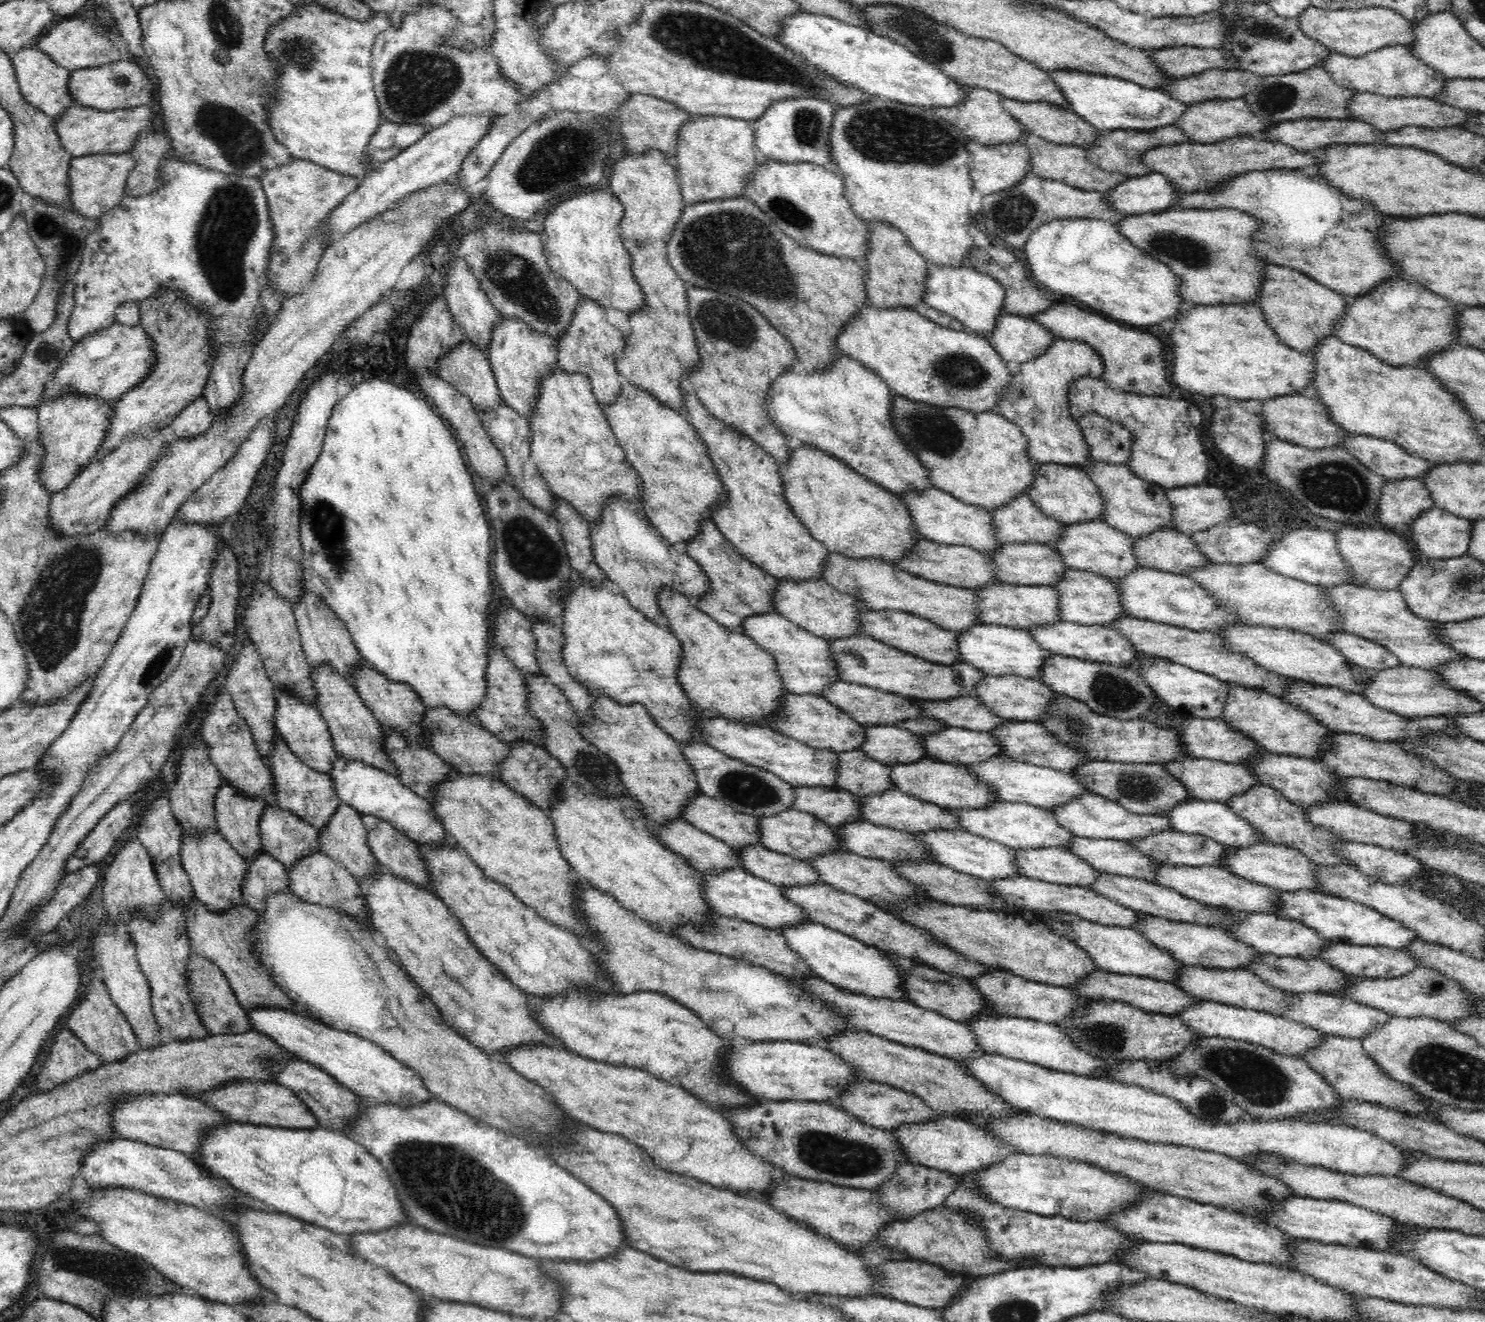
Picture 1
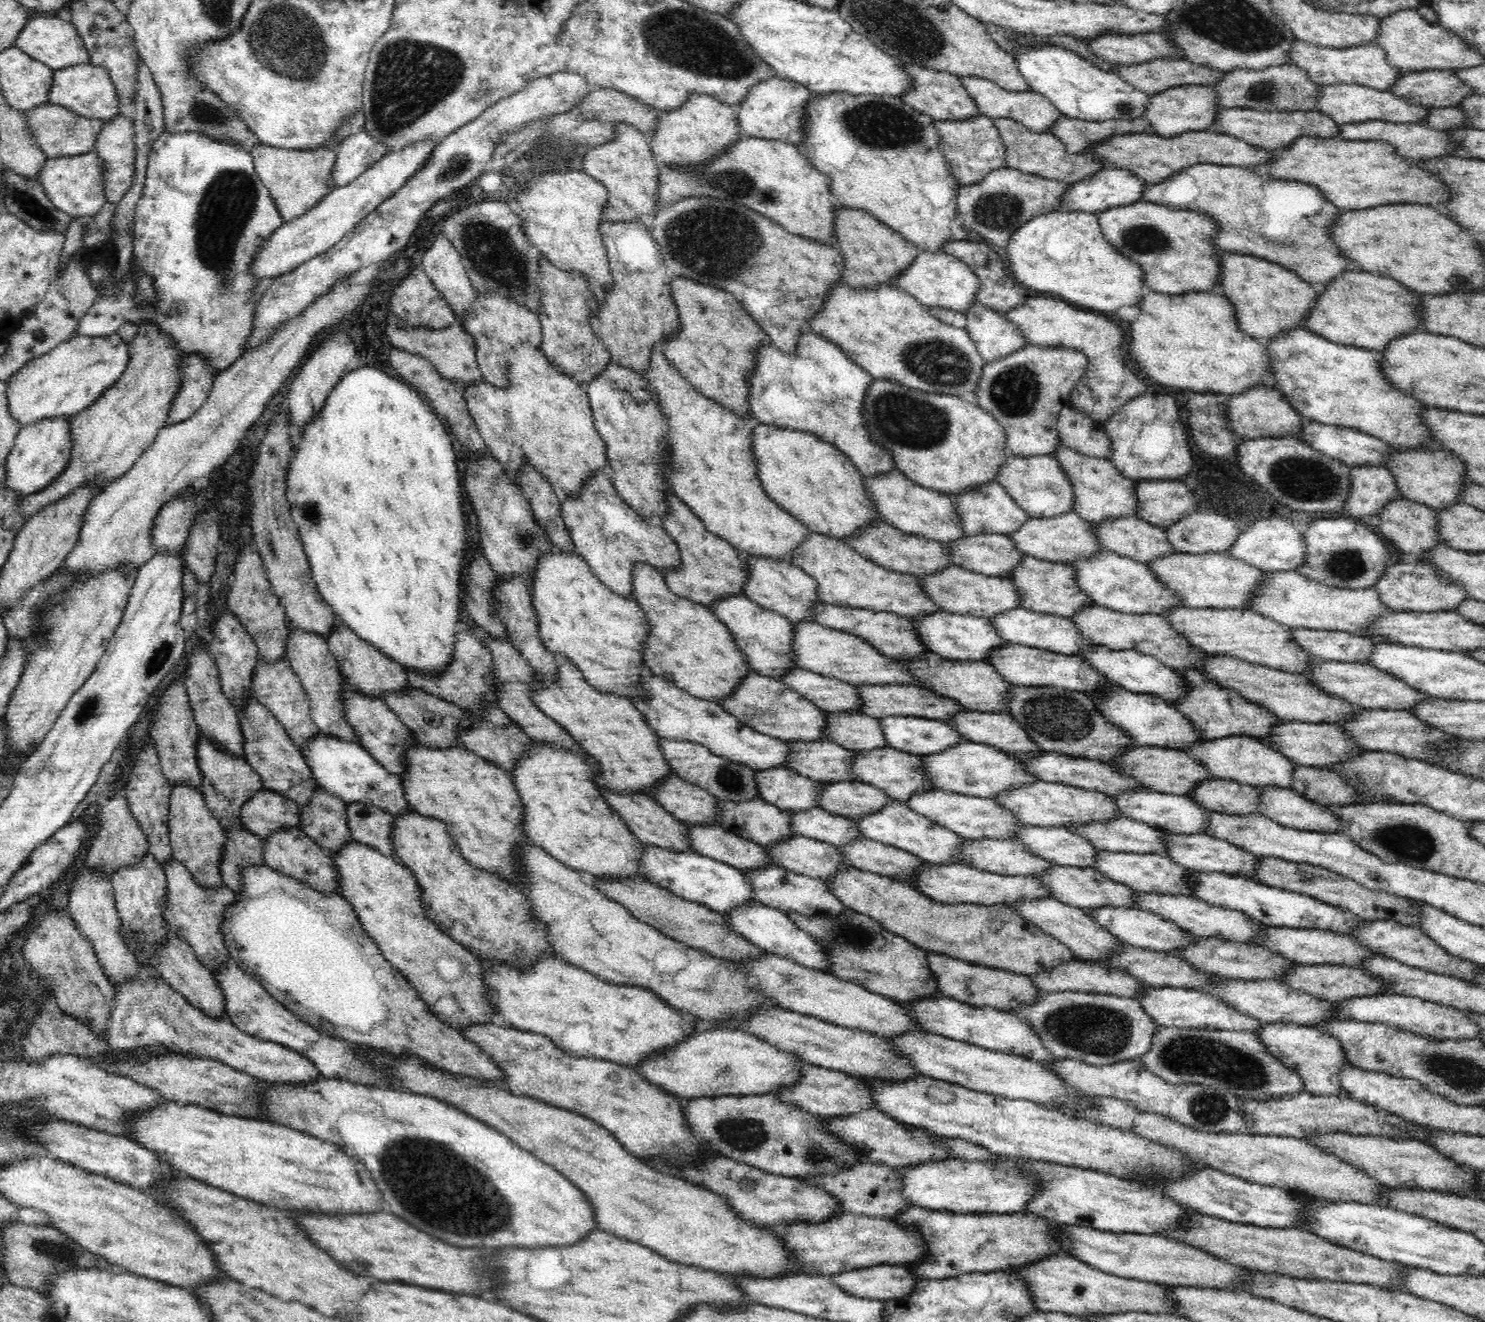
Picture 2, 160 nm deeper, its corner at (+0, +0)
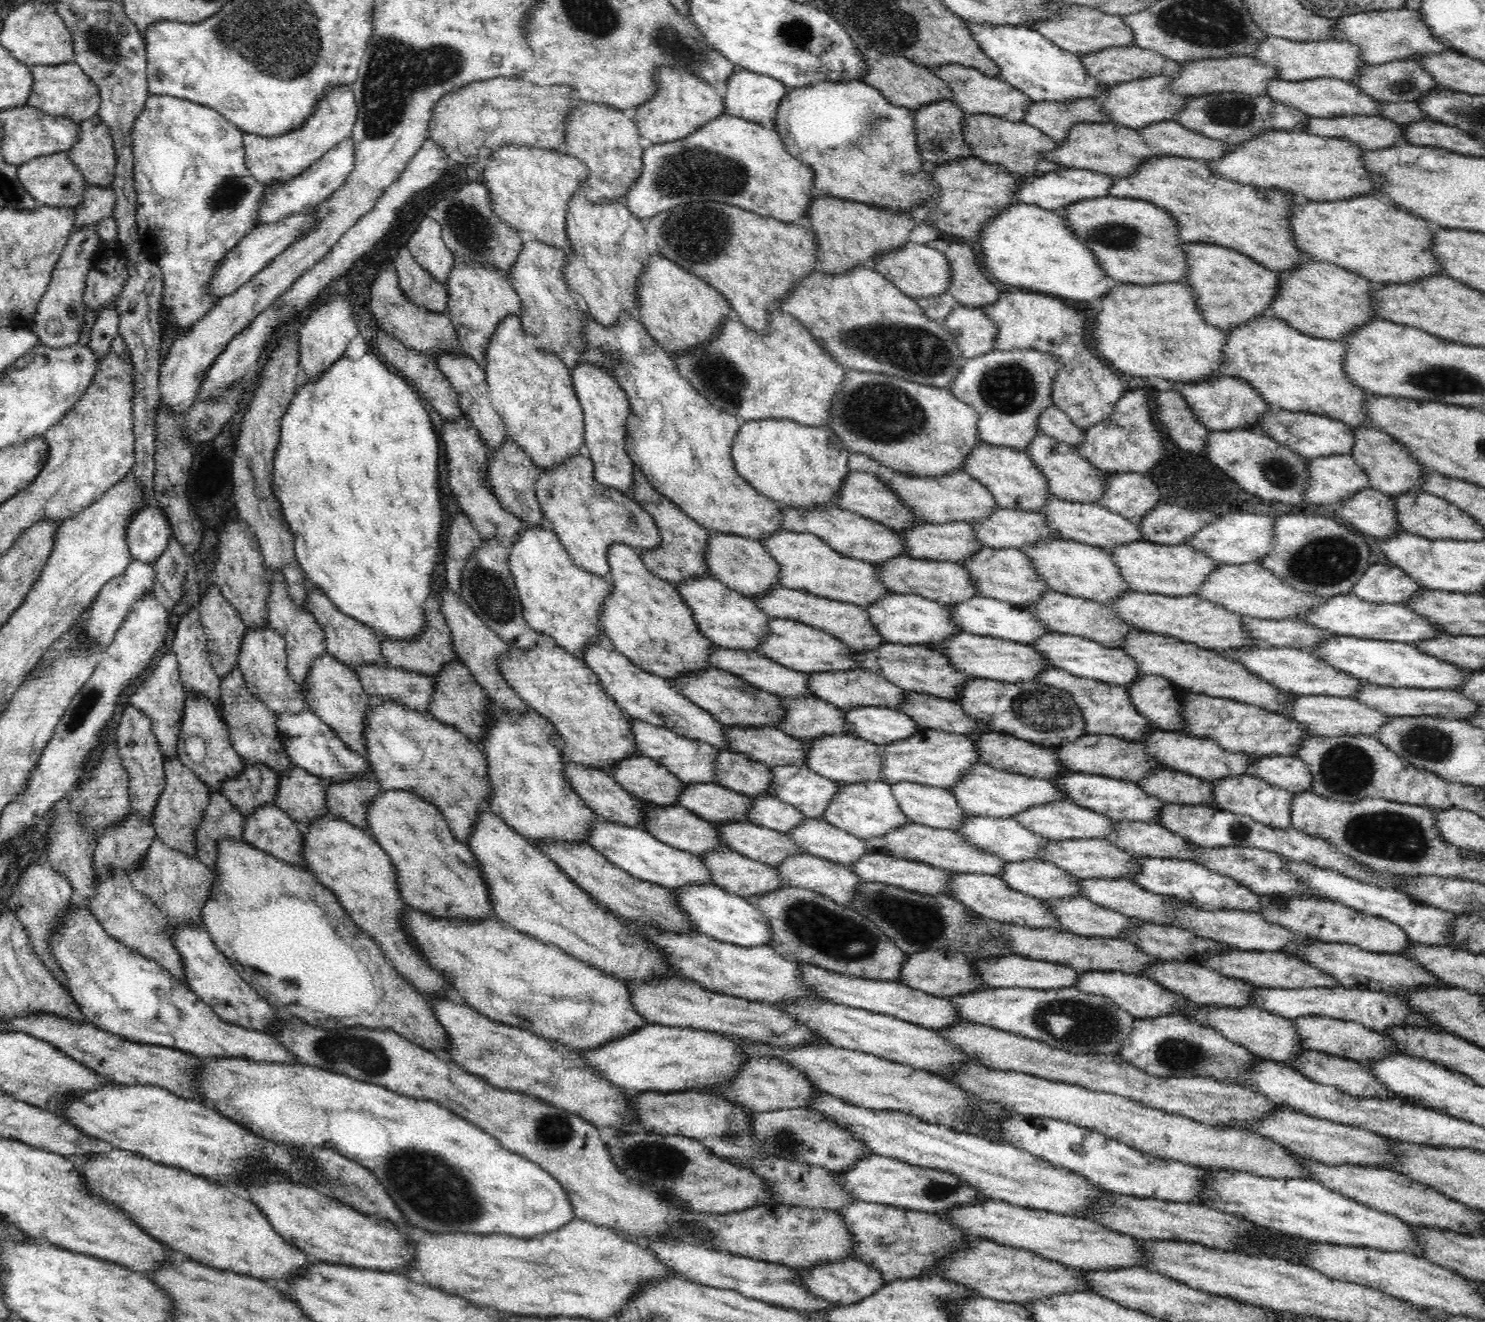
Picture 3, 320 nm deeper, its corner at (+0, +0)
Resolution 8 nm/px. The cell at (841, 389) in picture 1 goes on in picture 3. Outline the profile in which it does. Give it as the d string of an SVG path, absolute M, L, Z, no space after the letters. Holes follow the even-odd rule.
M770 311L769 331L758 333L744 326L739 318L730 318L719 326L709 343L696 345L691 349L673 352L671 359L678 374L686 379L710 405L724 409L728 414L744 421L771 419L792 419L802 426L825 426L828 428L828 410L836 398L846 368L836 361L814 340L810 331L792 315L782 311Z

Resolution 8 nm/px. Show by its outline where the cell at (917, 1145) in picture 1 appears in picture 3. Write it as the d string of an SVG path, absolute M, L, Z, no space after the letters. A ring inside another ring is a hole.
M808 1108L771 1110L754 1113L755 1140L767 1156L821 1166L828 1172L849 1169L857 1160L871 1157L870 1149L849 1130L830 1121L825 1114Z

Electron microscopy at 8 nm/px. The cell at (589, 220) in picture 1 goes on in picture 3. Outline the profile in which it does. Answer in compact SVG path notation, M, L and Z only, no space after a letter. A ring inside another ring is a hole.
M516 143L502 145L493 153L494 156L487 160L481 173L484 177L483 182L486 183L493 213L518 232L528 232L539 241L566 250L569 247L566 234L568 203L571 196L579 192L581 184L585 181L588 174L586 166L578 158L563 154L558 149L544 149L530 145L516 145Z

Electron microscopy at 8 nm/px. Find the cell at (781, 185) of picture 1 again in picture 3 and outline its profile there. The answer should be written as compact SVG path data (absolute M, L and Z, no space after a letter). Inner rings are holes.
M724 112L717 119L699 126L683 139L653 143L643 150L643 156L641 173L623 201L628 210L644 222L676 206L714 201L739 206L764 217L774 217L784 223L807 224L807 210L813 198L813 170L787 152L785 143L775 129L767 129L756 122Z

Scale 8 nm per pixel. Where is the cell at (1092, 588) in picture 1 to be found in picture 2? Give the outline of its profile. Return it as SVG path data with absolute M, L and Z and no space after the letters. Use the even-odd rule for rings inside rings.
M1026 555L1004 578L1011 580L1021 594L1022 608L1037 612L1055 614L1059 617L1071 618L1084 605L1094 605L1079 589L1073 565L1045 561Z

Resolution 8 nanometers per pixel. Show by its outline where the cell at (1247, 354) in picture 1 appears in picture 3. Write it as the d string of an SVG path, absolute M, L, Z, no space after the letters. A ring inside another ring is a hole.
M1116 282L1116 285L1099 299L1102 306L1100 306L1098 310L1094 310L1094 318L1089 320L1090 326L1087 328L1087 330L1089 330L1087 334L1090 334L1090 347L1093 347L1096 354L1102 357L1105 362L1114 365L1128 376L1142 377L1144 380L1147 378L1158 377L1166 379L1167 381L1174 381L1175 383L1206 382L1206 380L1210 380L1212 376L1215 376L1215 371L1220 370L1220 365L1224 365L1223 352L1221 352L1221 350L1224 348L1227 339L1227 331L1222 331L1218 327L1212 326L1205 321L1205 318L1199 311L1197 302L1195 302L1193 290L1185 282L1165 282L1152 285Z

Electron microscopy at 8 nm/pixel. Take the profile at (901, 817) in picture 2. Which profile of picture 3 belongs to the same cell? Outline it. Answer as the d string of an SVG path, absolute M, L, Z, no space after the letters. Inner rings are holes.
M884 781L840 783L833 799L823 812L823 818L832 826L861 839L879 837L909 823L892 794L892 787Z

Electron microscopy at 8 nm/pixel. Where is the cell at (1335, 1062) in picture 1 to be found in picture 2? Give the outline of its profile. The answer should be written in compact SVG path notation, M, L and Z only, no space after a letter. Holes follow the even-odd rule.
M1292 1022L1263 1023L1254 1033L1258 1035L1270 1054L1301 1076L1304 1091L1316 1096L1338 1097L1344 1094L1339 1083L1339 1072L1349 1060L1345 1057L1337 1038L1314 1026Z

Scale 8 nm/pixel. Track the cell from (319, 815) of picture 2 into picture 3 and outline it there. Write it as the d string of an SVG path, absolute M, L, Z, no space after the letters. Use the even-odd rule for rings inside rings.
M294 765L287 773L279 774L278 786L275 805L299 825L330 815L324 780L319 776Z

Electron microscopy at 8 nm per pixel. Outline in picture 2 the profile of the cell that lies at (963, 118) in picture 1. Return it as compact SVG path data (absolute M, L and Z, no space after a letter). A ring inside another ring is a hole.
M903 63L903 69L909 74L913 85L907 93L900 95L899 98L904 104L917 110L918 113L932 117L936 121L962 120L968 117L984 115L978 110L974 99L968 94L959 76L925 69L908 63Z

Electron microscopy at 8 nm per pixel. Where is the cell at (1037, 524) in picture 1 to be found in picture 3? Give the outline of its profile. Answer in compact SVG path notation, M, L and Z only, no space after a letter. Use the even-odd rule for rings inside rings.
M850 451L847 461L850 471L870 472L875 474L876 478L881 478L889 489L897 494L906 509L910 509L915 516L919 516L928 523L942 524L954 521L969 523L974 519L985 519L990 513L1002 508L998 505L998 501L994 500L994 495L982 486L981 482L963 470L952 471L937 477L915 477L884 466L867 454Z

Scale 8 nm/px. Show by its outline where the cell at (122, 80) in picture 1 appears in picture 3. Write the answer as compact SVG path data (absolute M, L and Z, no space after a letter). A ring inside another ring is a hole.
M74 61L60 65L34 65L30 70L33 87L26 105L33 106L44 114L53 115L54 118L60 116L74 122L92 118L97 114L101 101L99 88Z

